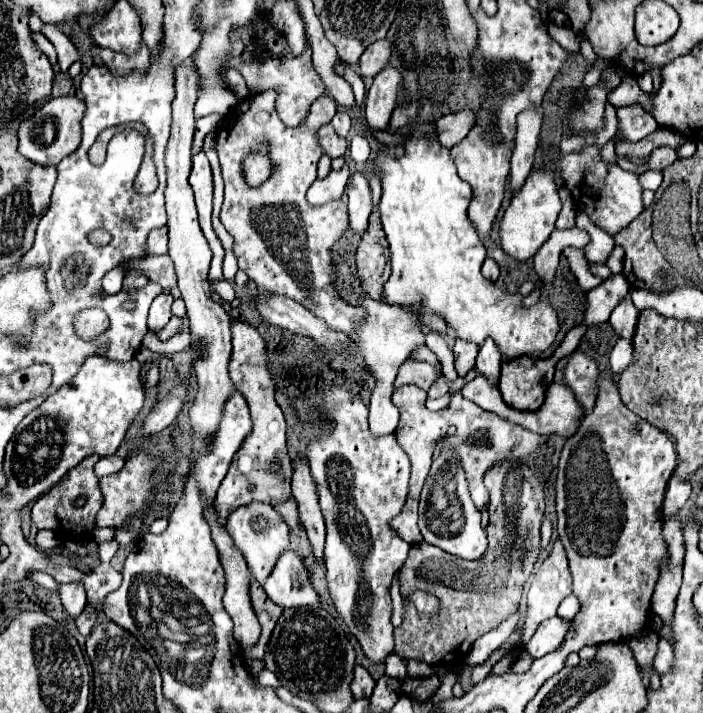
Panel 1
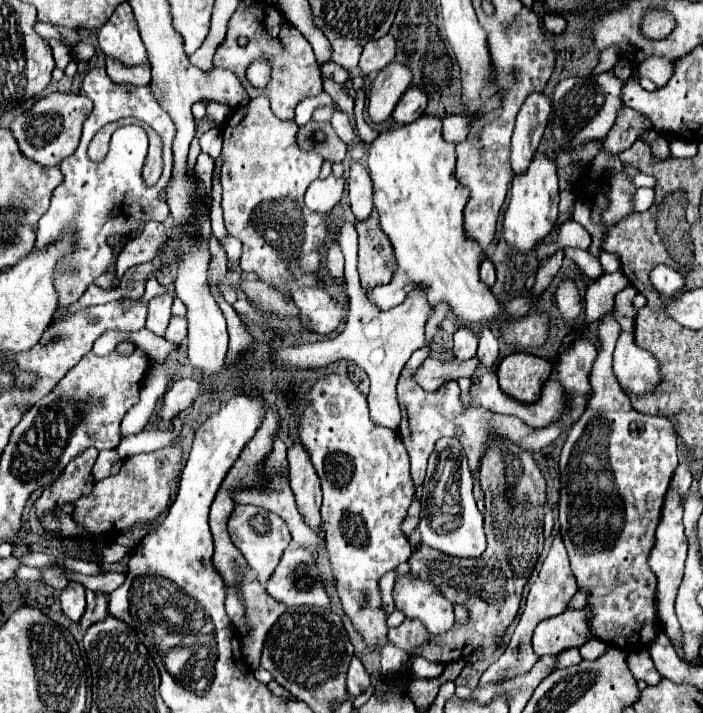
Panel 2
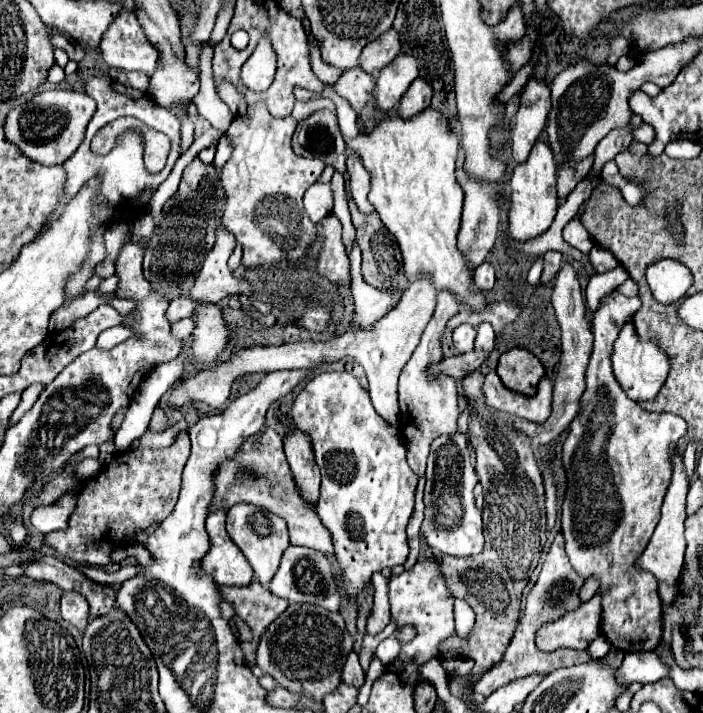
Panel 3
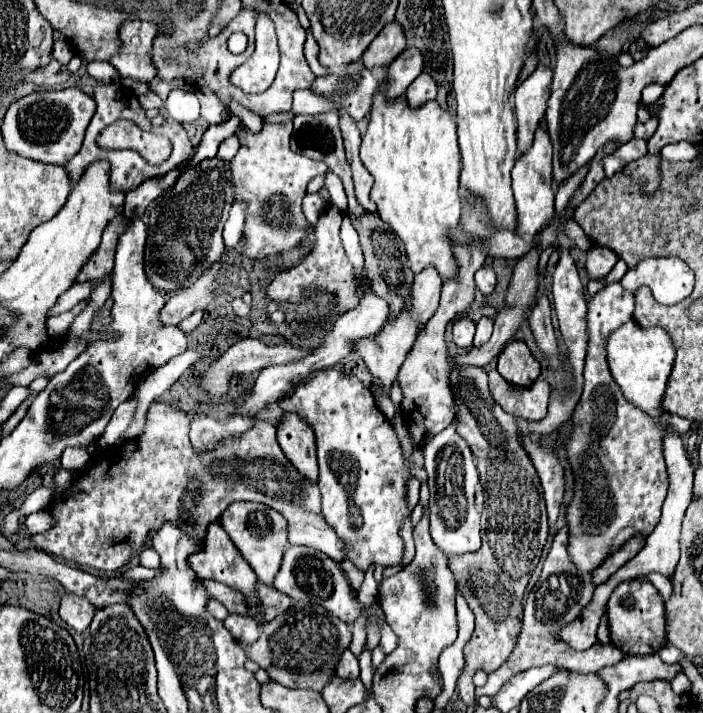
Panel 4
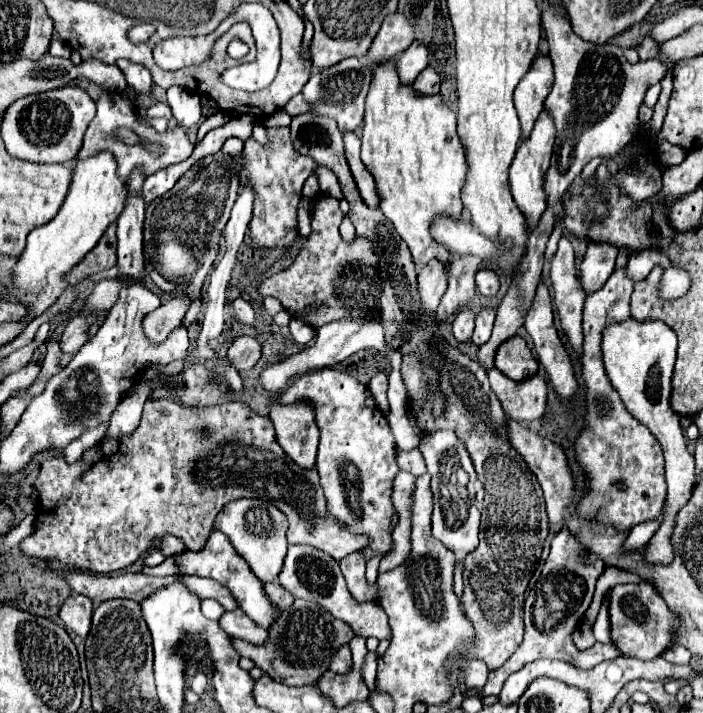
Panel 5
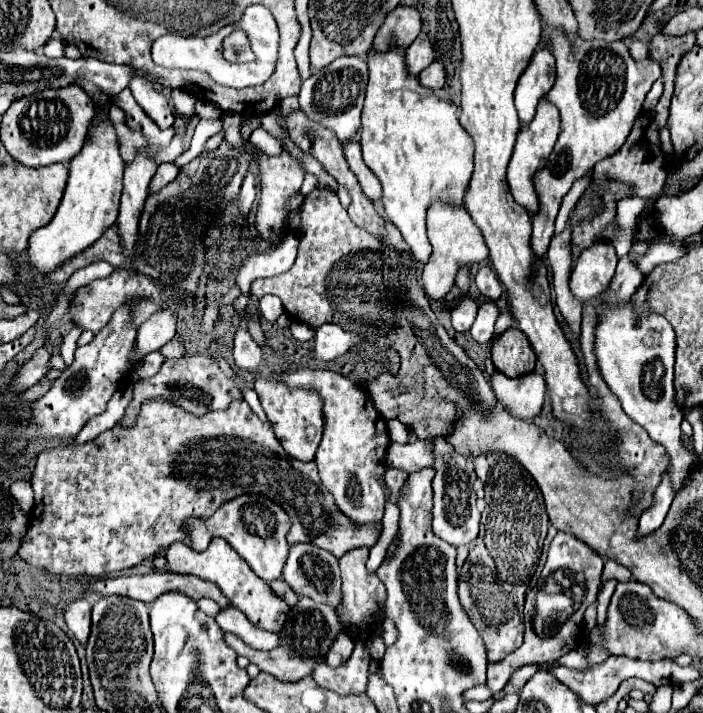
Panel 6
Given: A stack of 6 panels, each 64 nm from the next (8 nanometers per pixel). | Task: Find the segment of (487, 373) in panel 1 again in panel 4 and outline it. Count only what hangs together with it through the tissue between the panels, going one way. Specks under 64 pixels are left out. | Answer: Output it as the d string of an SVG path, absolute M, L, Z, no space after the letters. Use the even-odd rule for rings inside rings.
M482 318L476 324L476 336L474 336L474 346L482 346L486 344L486 340L492 336L492 320L490 318Z

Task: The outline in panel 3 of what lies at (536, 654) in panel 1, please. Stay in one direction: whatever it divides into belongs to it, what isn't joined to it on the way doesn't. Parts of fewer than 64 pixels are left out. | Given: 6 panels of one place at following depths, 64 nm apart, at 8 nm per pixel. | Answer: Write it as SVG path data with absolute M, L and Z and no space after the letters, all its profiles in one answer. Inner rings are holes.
M600 596L560 616L560 620L548 622L536 632L536 646L542 652L554 652L556 648L586 650L588 644L600 636Z

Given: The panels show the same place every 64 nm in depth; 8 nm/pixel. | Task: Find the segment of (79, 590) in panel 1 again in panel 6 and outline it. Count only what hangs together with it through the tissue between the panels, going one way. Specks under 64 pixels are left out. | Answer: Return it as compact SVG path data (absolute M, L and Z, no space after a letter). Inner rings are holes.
M78 598L72 604L64 608L64 620L70 632L80 640L80 644L86 644L90 634L90 602L86 598Z

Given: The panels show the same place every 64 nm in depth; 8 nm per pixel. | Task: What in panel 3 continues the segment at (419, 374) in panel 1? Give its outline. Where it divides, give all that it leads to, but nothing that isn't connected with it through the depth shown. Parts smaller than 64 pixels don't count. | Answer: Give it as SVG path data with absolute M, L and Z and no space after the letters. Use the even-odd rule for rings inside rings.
M478 350L468 352L468 354L460 354L460 356L452 356L452 358L444 358L440 364L434 364L434 368L428 370L428 378L432 380L440 374L448 374L452 378L464 378L470 372L478 370L484 360L488 360L488 356Z

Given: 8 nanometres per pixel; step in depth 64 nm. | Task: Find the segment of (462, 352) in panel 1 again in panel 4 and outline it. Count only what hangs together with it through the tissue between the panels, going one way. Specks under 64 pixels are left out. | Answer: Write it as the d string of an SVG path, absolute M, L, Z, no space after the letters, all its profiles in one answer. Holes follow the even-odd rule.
M458 320L454 324L454 344L458 348L470 348L474 340L474 324L470 320Z

